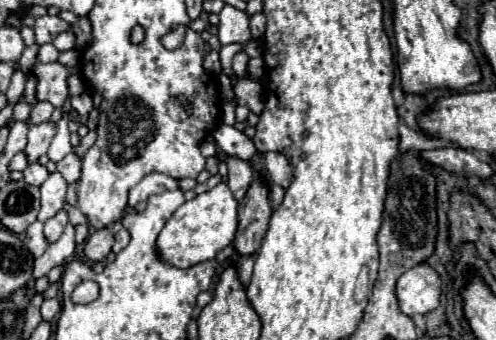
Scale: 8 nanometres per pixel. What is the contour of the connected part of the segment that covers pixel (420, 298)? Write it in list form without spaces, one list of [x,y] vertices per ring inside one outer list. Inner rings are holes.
[[[430,264],[414,266],[400,276],[396,296],[404,314],[428,314],[440,306],[442,278]]]

